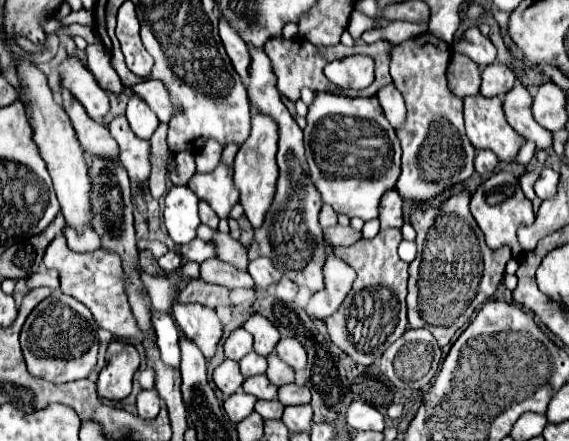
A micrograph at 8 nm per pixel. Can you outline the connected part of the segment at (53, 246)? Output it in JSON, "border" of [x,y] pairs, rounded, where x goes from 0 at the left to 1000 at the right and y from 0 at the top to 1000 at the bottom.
{"border":[[[104,533],[86,551],[79,569],[79,601],[83,610],[104,610],[107,660],[142,683],[163,710],[163,723],[178,746],[195,751],[199,764],[209,773],[251,778],[255,760],[251,751],[244,751],[244,737],[223,683],[223,664],[220,664],[223,624],[216,615],[209,578],[202,578],[199,569],[181,569],[181,565],[170,565],[160,574],[135,574],[135,569],[125,569],[118,560],[114,537]]]}

